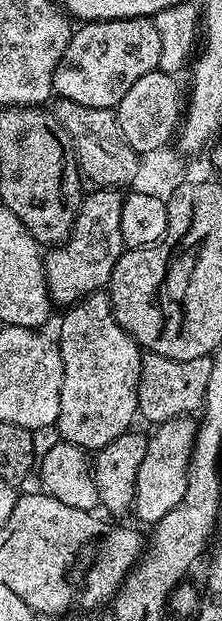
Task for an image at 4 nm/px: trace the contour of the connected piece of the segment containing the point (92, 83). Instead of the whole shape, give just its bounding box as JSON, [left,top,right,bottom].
[54,18,160,110]

